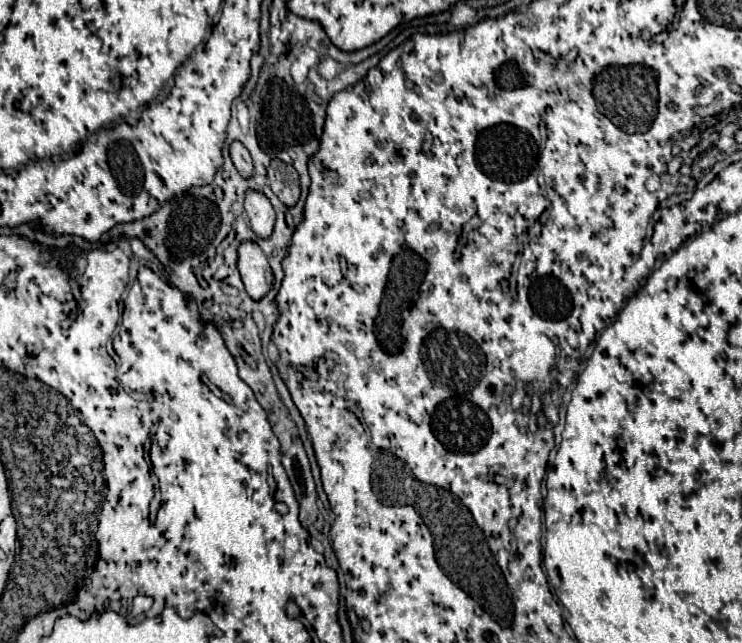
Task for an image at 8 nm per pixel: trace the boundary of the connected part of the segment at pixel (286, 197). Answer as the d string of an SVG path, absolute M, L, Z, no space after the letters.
M273 159L267 167L267 179L271 191L281 199L283 205L295 205L299 199L299 175L297 171L289 165L283 163L281 159Z

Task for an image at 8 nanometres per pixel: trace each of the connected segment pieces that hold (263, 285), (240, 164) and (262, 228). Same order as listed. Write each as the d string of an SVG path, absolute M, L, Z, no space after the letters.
M255 241L239 245L237 267L251 299L261 299L273 285L273 273L265 253Z
M233 141L229 145L229 153L231 153L231 159L237 167L237 171L243 175L243 177L251 177L253 175L253 161L251 161L251 155L249 151L245 149L245 145L241 141Z
M247 189L245 211L251 217L251 229L259 237L269 237L273 231L273 223L275 223L275 211L273 211L269 199L261 191Z

